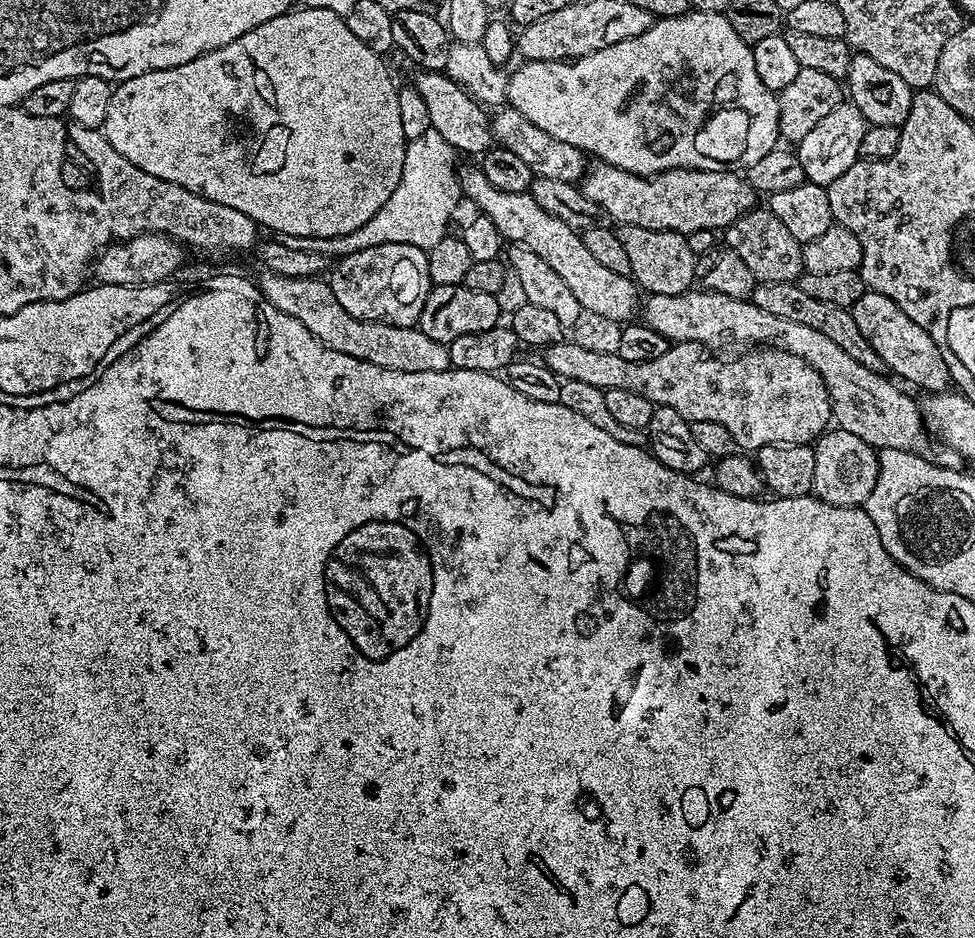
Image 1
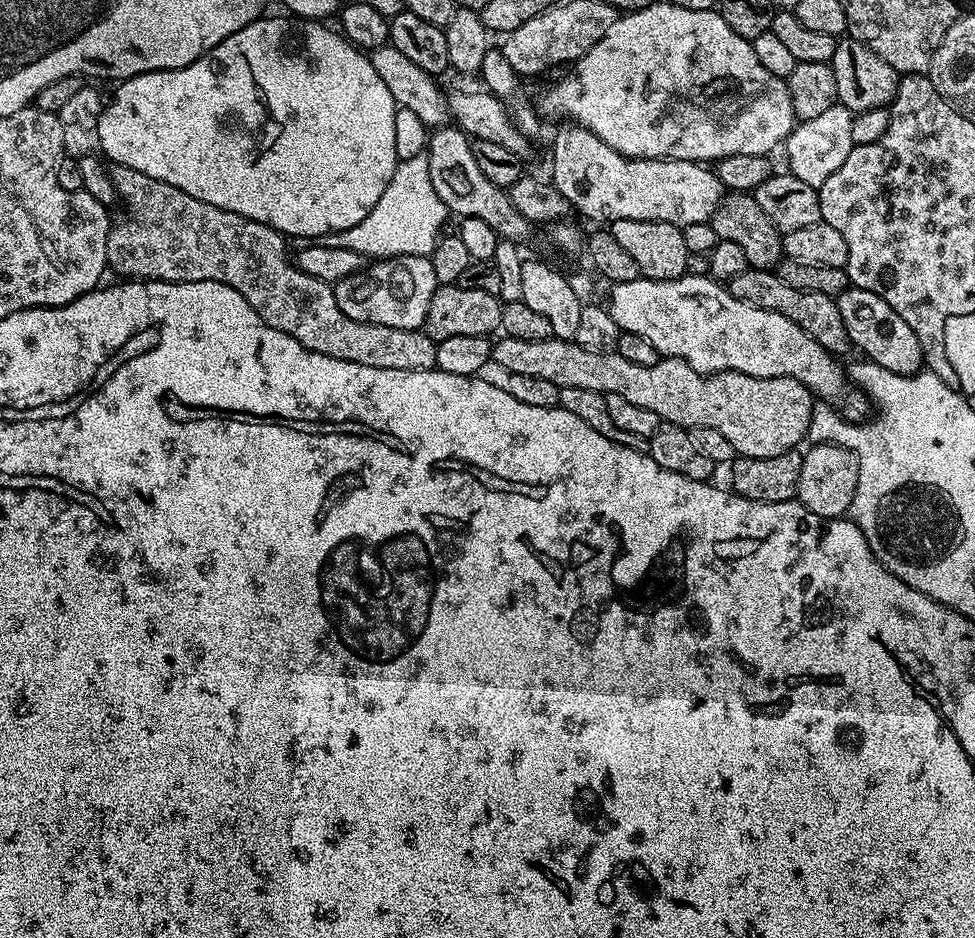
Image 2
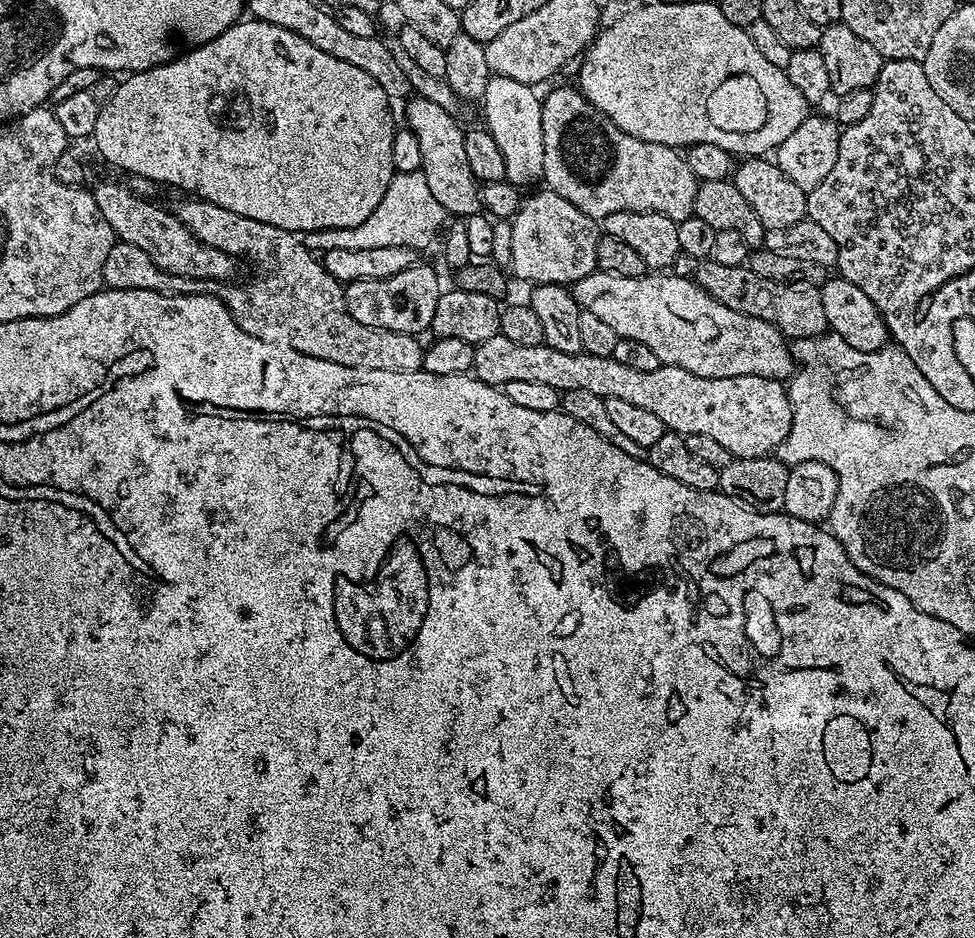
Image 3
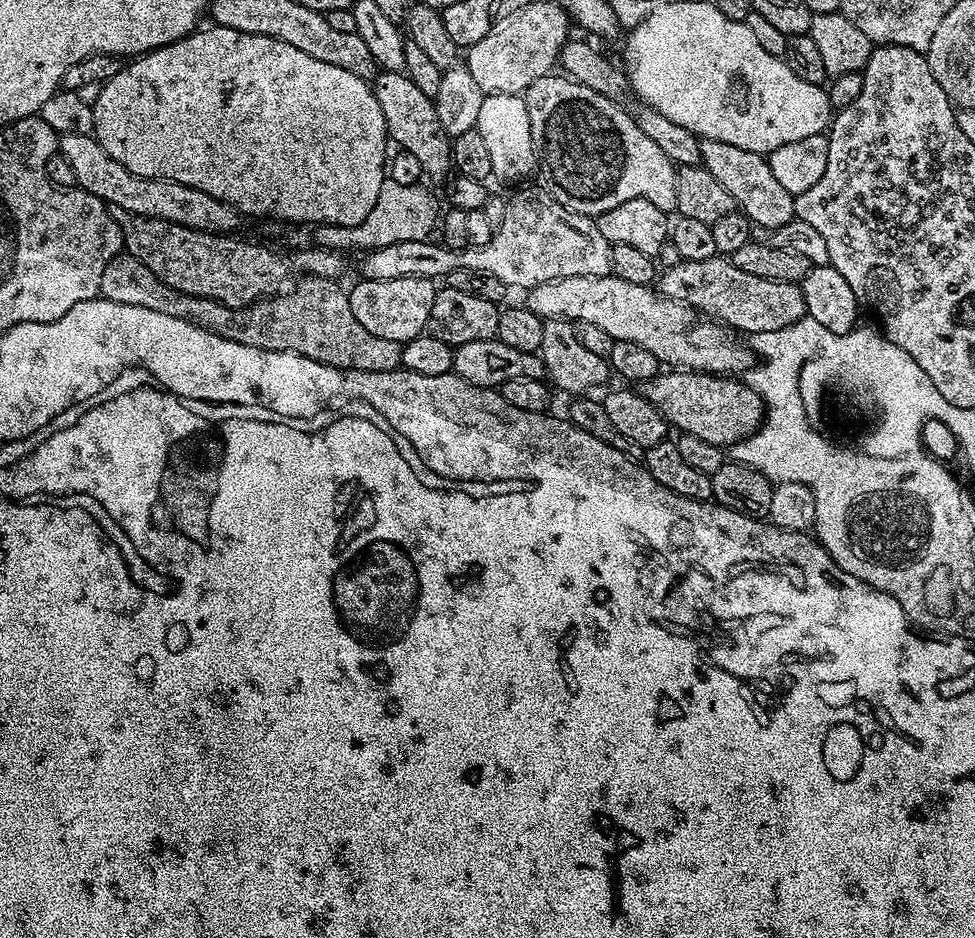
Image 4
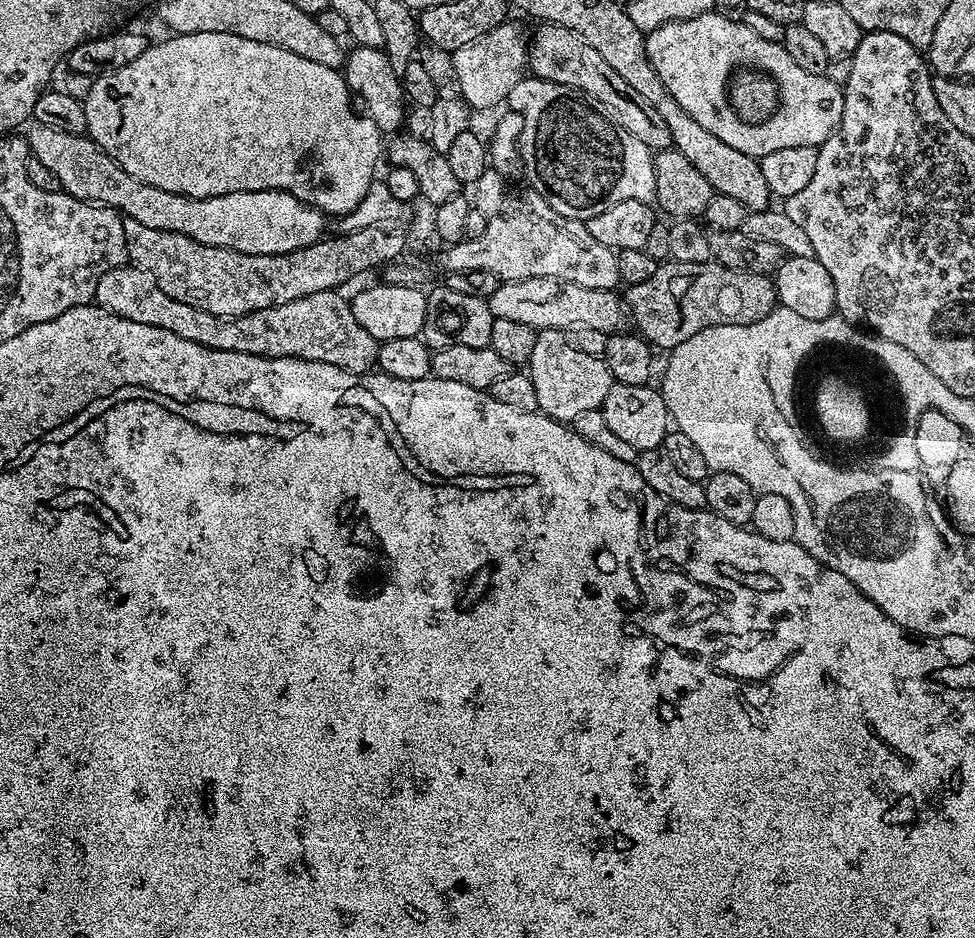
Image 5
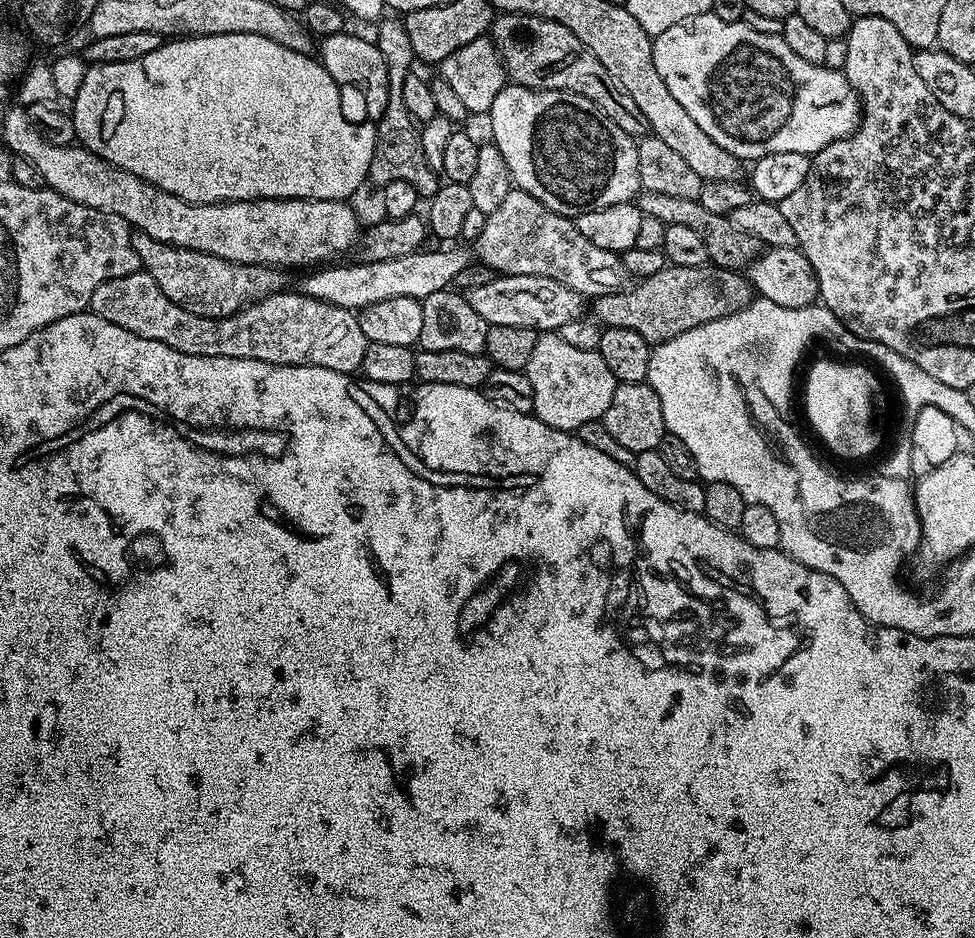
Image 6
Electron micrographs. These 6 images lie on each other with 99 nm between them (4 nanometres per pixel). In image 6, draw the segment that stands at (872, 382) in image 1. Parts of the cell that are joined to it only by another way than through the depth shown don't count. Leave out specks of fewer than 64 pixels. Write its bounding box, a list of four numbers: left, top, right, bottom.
[466,274,582,334]

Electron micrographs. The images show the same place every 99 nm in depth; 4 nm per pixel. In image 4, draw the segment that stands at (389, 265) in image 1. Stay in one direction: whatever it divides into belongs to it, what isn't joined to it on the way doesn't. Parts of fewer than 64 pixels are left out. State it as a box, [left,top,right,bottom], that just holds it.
[347,278,438,342]

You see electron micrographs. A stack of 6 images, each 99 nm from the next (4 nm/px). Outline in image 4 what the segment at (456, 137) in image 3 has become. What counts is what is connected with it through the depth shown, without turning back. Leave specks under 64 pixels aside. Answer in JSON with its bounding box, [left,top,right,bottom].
[374,71,452,180]

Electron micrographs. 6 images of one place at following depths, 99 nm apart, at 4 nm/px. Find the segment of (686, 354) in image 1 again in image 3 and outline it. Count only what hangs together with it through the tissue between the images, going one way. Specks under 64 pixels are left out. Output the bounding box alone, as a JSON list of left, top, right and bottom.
[471,335,792,458]

